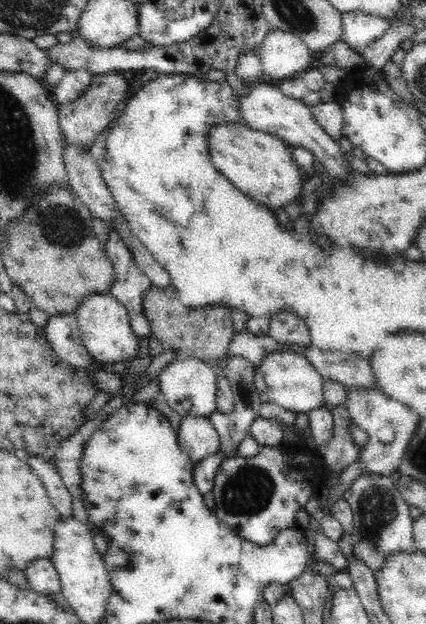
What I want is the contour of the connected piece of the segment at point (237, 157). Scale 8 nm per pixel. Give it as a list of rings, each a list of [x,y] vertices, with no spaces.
[[[226,122],[210,128],[206,147],[213,166],[232,186],[273,211],[297,201],[300,192],[307,188],[301,184],[294,149],[278,136]]]

